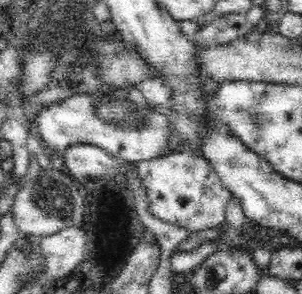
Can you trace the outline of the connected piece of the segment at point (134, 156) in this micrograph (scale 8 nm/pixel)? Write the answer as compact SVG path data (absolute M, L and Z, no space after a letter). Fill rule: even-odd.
M99 94L73 95L64 101L54 101L52 105L41 109L35 120L28 122L31 135L37 137L44 149L50 153L65 153L73 145L86 144L99 147L107 151L109 155L123 160L125 163L139 163L144 160L157 158L157 151L165 152L165 141L169 136L168 121L166 116L153 115L153 123L147 125L145 130L140 127L125 127L125 130L117 130L116 127L94 117L94 105L100 100Z

